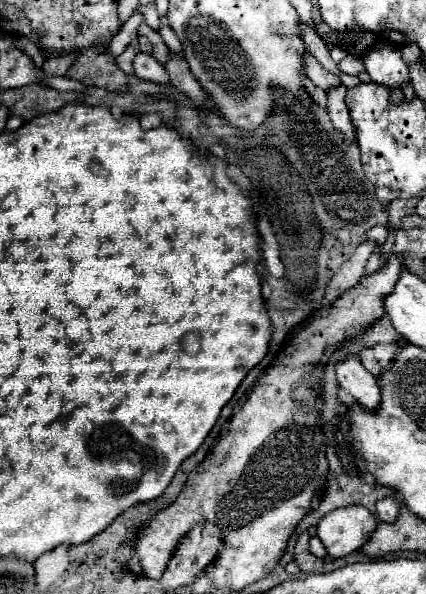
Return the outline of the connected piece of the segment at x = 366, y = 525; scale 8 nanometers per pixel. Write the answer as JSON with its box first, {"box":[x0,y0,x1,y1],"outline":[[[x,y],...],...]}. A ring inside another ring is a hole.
{"box":[317,506,377,558],"outline":[[[347,506],[325,514],[317,524],[317,536],[331,558],[341,558],[359,550],[375,526],[377,520],[367,508]]]}

